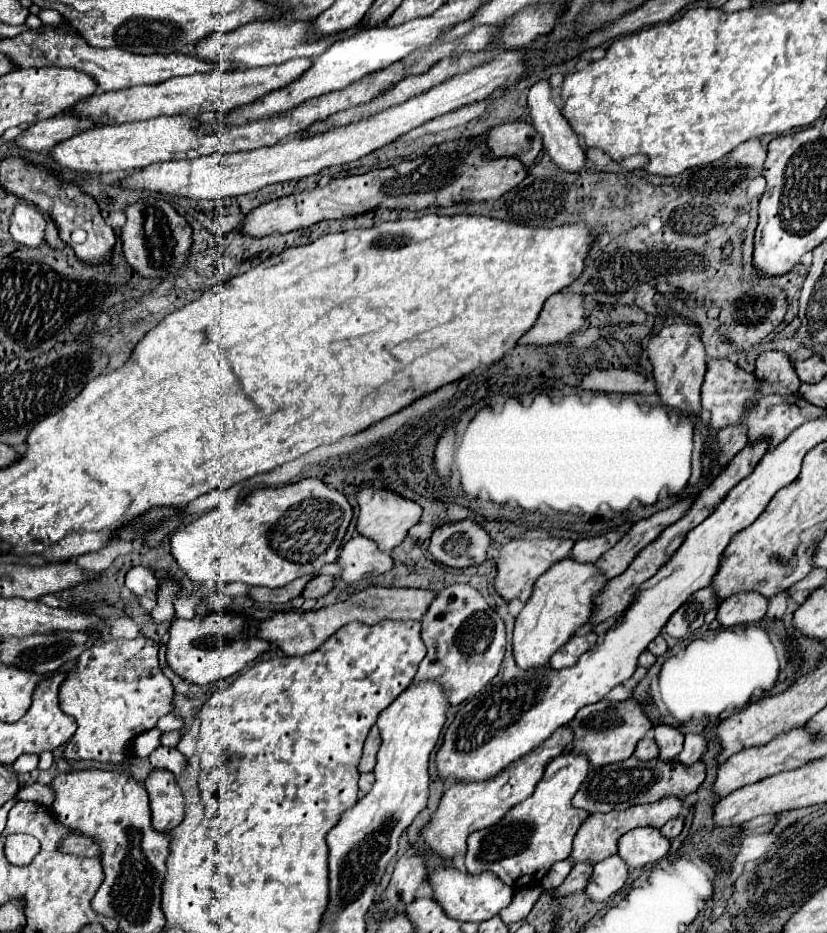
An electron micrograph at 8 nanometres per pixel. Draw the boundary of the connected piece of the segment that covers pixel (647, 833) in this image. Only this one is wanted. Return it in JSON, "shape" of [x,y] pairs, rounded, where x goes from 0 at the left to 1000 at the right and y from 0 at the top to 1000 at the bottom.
{"shape":[[[767,887],[755,894],[747,902],[747,915],[757,922],[759,930],[771,930],[784,924],[793,924],[805,917],[810,909],[810,900],[798,894],[796,887]]]}

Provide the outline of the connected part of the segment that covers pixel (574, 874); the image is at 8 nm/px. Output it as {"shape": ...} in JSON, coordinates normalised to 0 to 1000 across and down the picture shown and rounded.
{"shape":[[[699,924],[699,928],[692,930],[692,935],[682,943],[682,947],[675,950],[675,958],[677,960],[687,960],[687,958],[706,954],[711,943],[713,943],[713,939],[716,939],[716,926],[713,924]]]}

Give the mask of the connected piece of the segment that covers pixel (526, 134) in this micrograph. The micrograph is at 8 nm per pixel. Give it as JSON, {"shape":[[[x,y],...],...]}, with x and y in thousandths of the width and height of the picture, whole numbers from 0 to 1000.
{"shape":[[[617,131],[590,141],[590,156],[597,167],[624,167],[636,178],[646,176],[658,159],[655,146],[638,131]]]}

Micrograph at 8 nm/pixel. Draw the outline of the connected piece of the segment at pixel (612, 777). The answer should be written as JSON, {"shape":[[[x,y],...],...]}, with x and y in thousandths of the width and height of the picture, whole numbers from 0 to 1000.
{"shape":[[[769,810],[745,817],[745,819],[733,819],[728,823],[716,823],[706,842],[701,842],[699,851],[694,853],[694,864],[713,868],[713,870],[740,870],[740,868],[759,868],[767,862],[781,862],[781,860],[793,860],[805,853],[817,853],[817,855],[830,855],[839,851],[846,840],[854,834],[854,819],[846,815],[837,821],[830,821],[820,815],[803,817],[798,812],[791,815],[771,815]]]}

